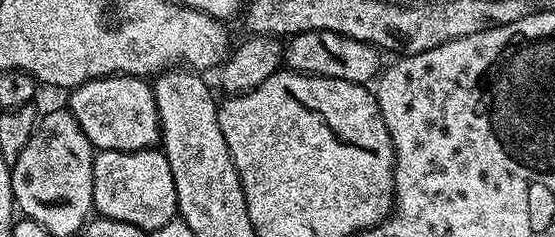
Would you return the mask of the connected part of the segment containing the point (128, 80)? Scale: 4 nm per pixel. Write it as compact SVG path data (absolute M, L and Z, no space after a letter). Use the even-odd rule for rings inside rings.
M133 74L89 78L70 91L69 109L96 151L149 150L160 141L155 92L147 78L137 78Z

